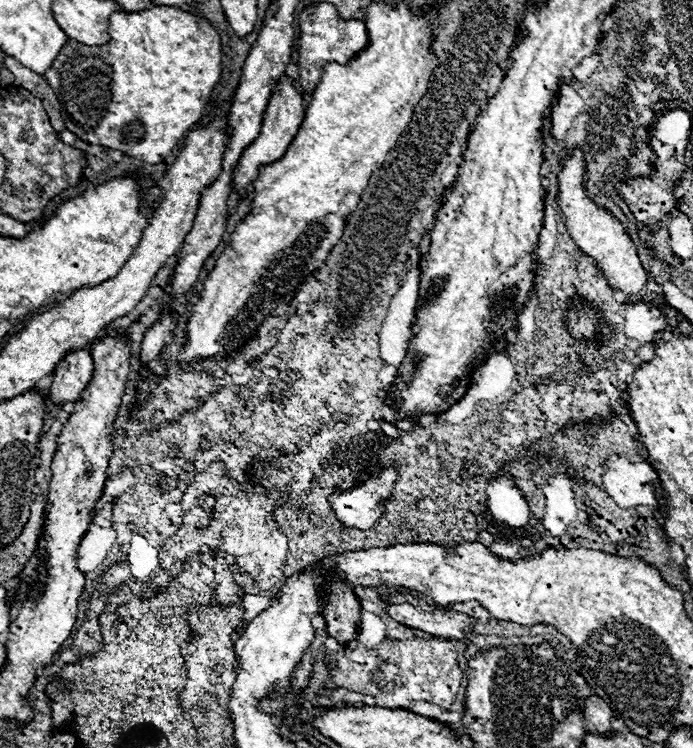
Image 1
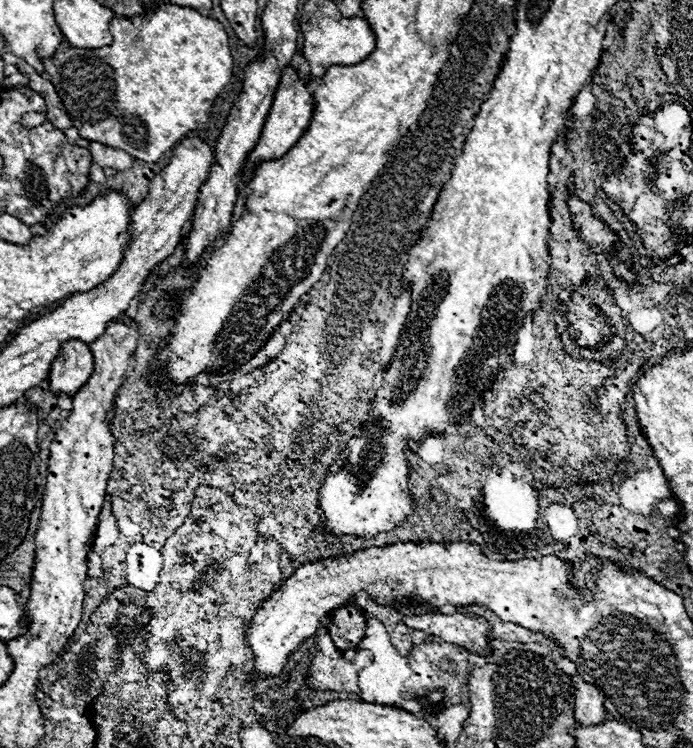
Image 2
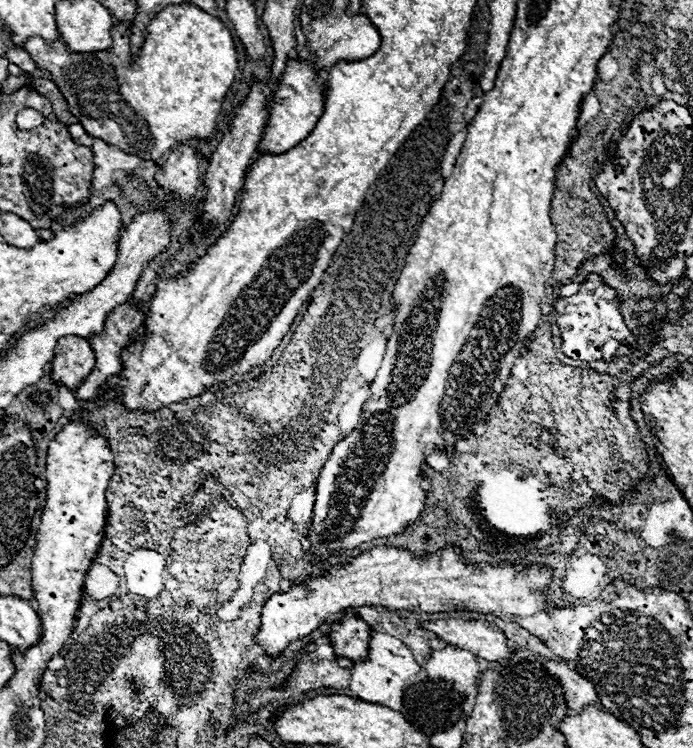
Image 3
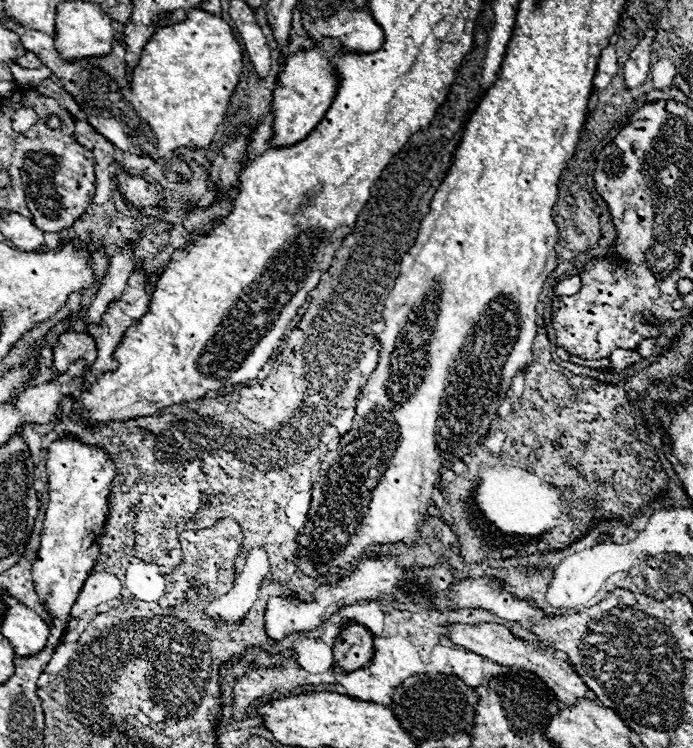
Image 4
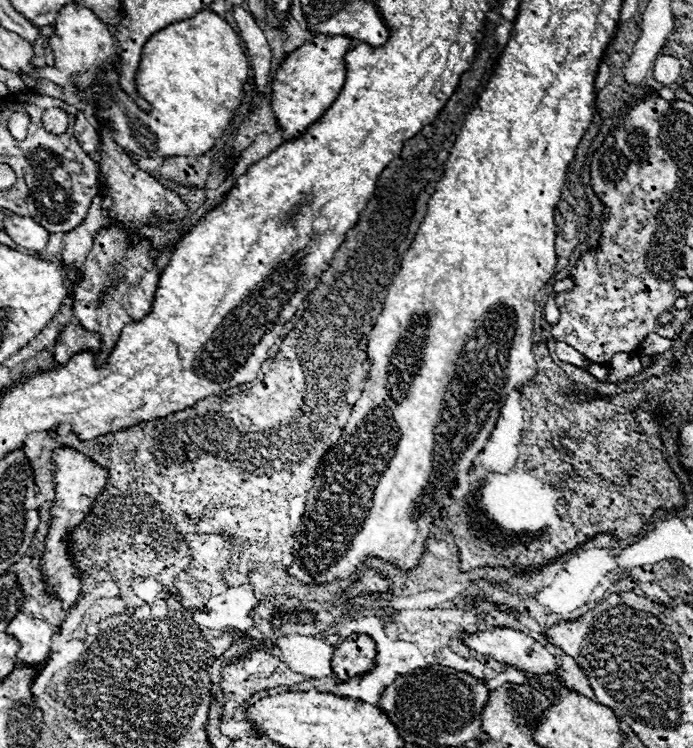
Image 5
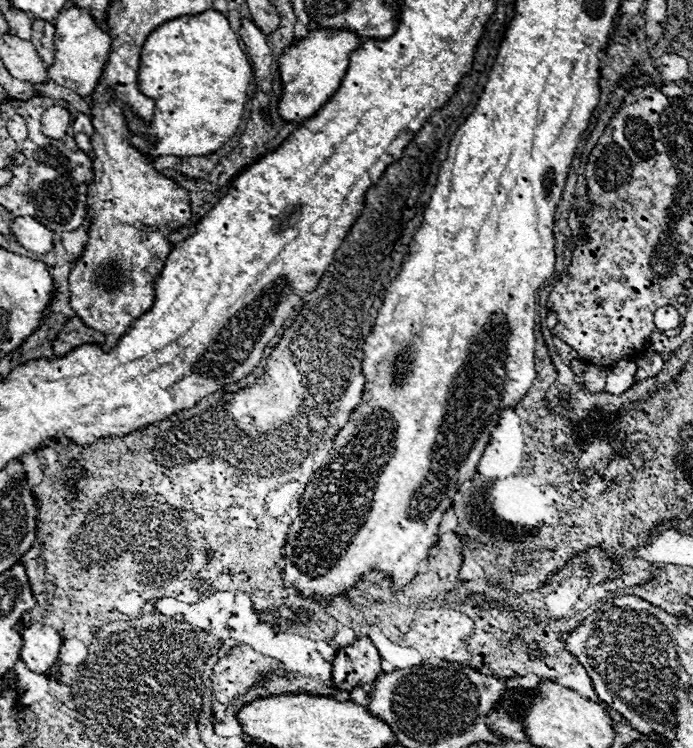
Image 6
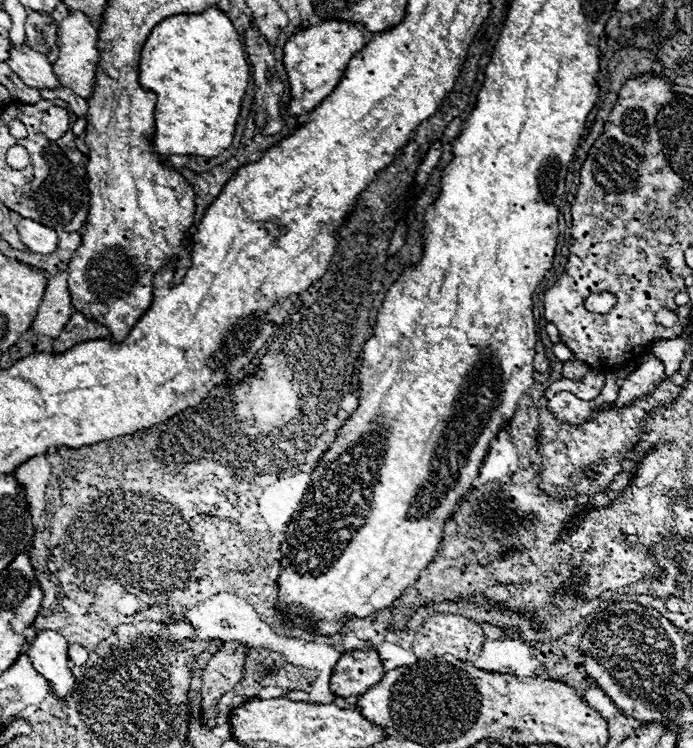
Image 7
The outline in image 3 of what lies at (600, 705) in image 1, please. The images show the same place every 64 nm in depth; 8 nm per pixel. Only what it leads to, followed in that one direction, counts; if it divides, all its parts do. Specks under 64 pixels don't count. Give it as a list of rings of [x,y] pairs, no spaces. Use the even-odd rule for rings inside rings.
[[[550,658],[544,660],[544,662],[540,662],[540,664],[564,688],[564,698],[566,698],[566,704],[568,704],[570,710],[582,712],[582,708],[586,704],[592,704],[592,706],[598,706],[600,704],[594,686],[588,684],[588,680],[584,680],[574,670],[570,670],[568,666],[564,666],[560,662],[554,662]]]

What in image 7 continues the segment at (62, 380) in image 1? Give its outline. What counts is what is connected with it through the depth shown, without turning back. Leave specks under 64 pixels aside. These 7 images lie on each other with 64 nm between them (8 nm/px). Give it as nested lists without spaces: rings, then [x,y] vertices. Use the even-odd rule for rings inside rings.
[[[76,312],[62,328],[58,338],[54,338],[54,352],[66,352],[68,348],[86,342],[86,340],[100,340],[108,336],[108,328],[88,320],[84,314]]]

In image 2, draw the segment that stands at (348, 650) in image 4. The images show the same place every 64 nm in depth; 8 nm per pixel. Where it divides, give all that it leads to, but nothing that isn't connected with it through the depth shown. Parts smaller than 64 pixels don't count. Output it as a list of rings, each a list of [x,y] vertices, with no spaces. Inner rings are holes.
[[[356,604],[334,610],[330,614],[330,620],[332,624],[328,628],[328,634],[332,636],[332,642],[338,652],[360,648],[360,642],[366,636],[366,618]]]

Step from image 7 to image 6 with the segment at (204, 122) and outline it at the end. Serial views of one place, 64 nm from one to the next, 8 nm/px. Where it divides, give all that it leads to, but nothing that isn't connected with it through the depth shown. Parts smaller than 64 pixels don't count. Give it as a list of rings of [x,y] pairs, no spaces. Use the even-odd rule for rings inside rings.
[[[216,10],[202,12],[200,16],[180,16],[176,20],[168,20],[156,28],[142,46],[140,70],[138,70],[138,86],[142,94],[156,100],[156,114],[152,124],[132,126],[134,138],[132,144],[148,156],[208,156],[220,150],[236,132],[244,102],[246,90],[252,80],[252,66],[244,50],[240,48],[240,40],[230,28],[230,22],[224,14]]]

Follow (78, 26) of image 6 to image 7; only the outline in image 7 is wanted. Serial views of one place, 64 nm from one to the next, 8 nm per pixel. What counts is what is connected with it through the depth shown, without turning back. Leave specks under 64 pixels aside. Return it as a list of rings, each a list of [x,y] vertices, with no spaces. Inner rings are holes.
[[[70,12],[58,24],[58,44],[60,44],[60,56],[54,62],[54,74],[60,78],[62,86],[70,88],[76,96],[88,98],[92,94],[94,70],[96,70],[96,62],[98,62],[98,30],[86,18],[86,14]]]

